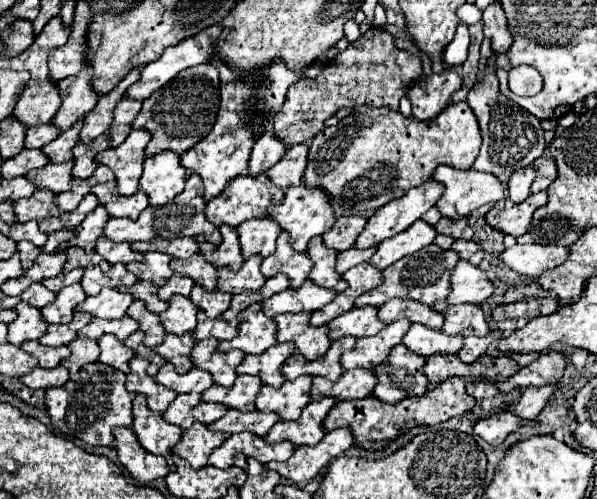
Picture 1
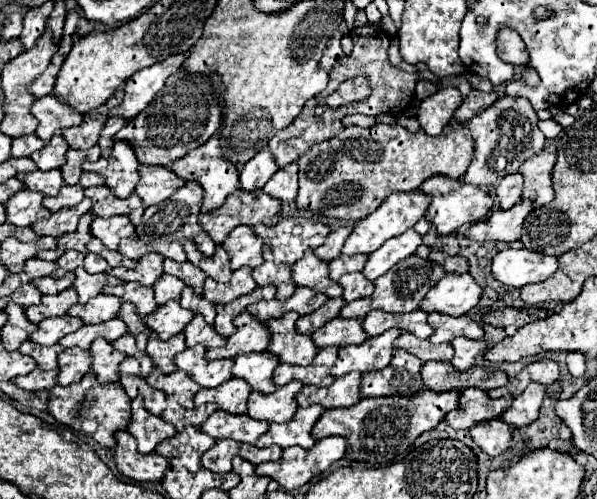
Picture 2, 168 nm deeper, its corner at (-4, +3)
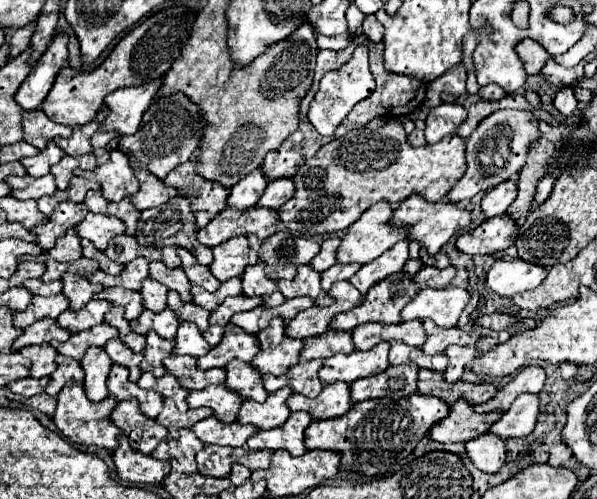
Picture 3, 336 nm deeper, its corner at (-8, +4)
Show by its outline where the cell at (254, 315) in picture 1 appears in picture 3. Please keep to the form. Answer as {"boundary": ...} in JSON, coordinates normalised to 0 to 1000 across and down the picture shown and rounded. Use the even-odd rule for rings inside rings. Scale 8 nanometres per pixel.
{"boundary":[[[382,647],[375,659],[375,679],[358,695],[352,707],[332,719],[335,739],[355,739],[355,735],[379,735],[392,715],[402,723],[422,723],[432,707],[432,675],[419,671],[399,651]]]}

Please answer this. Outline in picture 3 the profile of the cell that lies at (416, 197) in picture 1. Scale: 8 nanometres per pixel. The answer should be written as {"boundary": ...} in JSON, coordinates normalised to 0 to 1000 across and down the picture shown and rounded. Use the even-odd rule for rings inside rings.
{"boundary":[[[633,403],[630,411],[623,411],[603,439],[600,447],[586,451],[570,495],[566,495],[566,527],[620,527],[630,515],[637,515],[643,503],[650,503],[660,487],[667,487],[670,479],[680,475],[680,459],[653,459],[653,427],[657,427],[657,411],[650,403]]]}

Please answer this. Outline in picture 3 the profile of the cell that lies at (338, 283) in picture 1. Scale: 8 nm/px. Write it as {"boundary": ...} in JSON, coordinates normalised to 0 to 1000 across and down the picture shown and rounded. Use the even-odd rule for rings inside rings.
{"boundary":[[[503,531],[496,555],[489,563],[466,563],[466,579],[479,599],[516,591],[536,615],[556,611],[556,595],[536,575],[536,547],[523,539],[523,531]]]}

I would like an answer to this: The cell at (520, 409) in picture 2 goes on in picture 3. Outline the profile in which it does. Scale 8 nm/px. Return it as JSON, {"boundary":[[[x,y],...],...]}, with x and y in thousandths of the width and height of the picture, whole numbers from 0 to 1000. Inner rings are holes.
{"boundary":[[[878,788],[874,796],[864,796],[854,820],[821,856],[821,864],[841,880],[888,872],[901,840],[901,808],[905,796],[894,788]]]}

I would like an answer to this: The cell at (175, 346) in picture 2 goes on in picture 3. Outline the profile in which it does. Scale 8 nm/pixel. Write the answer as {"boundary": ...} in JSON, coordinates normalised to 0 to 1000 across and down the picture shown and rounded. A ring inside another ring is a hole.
{"boundary":[[[258,663],[245,671],[245,699],[241,699],[241,723],[235,727],[238,743],[255,743],[261,756],[271,756],[278,747],[278,735],[271,723],[285,715],[291,699],[291,683],[265,675]]]}

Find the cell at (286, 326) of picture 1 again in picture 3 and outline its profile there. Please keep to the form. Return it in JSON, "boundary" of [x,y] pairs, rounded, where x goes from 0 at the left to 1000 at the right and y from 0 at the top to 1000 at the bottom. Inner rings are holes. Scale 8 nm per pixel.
{"boundary":[[[459,635],[459,643],[452,643],[452,651],[429,675],[436,707],[422,719],[422,731],[439,752],[476,752],[503,723],[506,683],[479,675],[479,643],[472,643],[472,635]]]}

